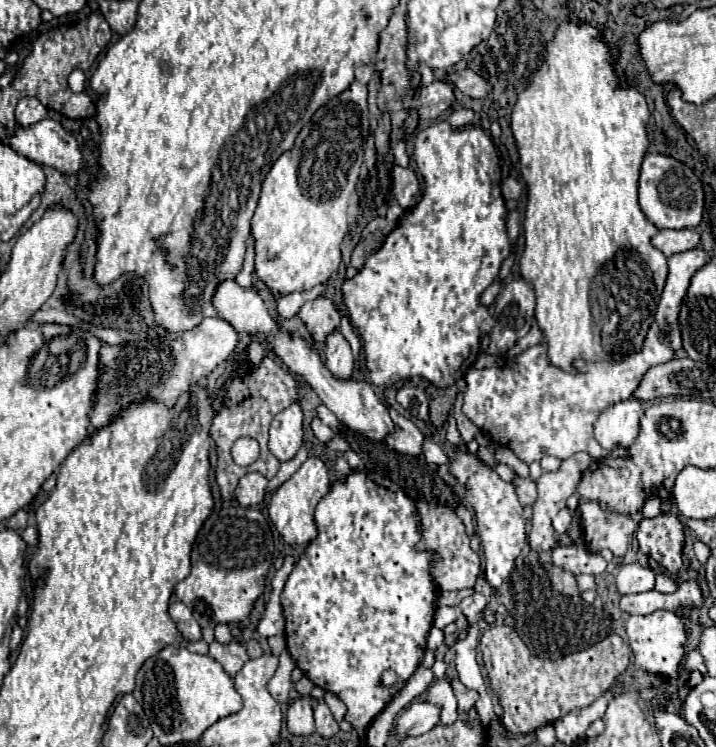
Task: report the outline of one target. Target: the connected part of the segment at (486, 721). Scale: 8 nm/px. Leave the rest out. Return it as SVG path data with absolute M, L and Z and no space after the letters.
M484 693L484 695L480 695L480 699L476 701L476 713L478 713L478 717L482 719L482 725L484 727L488 727L490 725L490 721L494 719L494 709L492 709L492 699L490 699L490 695L488 693Z

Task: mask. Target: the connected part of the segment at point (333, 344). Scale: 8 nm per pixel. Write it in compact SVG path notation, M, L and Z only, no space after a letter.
M334 329L326 337L326 367L332 371L334 377L340 379L348 379L352 375L354 369L352 351L340 329Z

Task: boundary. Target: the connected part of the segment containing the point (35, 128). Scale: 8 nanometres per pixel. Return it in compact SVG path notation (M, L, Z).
M54 119L38 121L38 123L34 123L34 125L30 125L28 129L22 129L22 127L16 129L16 131L8 137L8 145L10 145L16 153L20 153L20 155L32 159L34 163L54 167L54 169L58 169L60 173L76 175L78 171L84 169L82 149L78 147L76 139L74 139L68 131L64 131L64 127L62 127L60 123L56 123Z

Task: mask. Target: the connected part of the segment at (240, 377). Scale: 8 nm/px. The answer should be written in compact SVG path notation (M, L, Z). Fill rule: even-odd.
M264 357L260 369L249 370L241 362L238 364L238 374L229 380L226 384L226 396L224 398L222 408L210 427L210 435L218 447L218 471L216 471L216 481L220 485L220 491L224 495L224 499L230 499L240 477L246 475L246 471L256 471L262 473L264 477L272 479L278 473L280 461L270 453L268 449L268 427L270 421L274 419L274 415L282 409L286 409L288 405L292 405L298 399L298 391L296 391L296 381L294 375L288 373L284 367L280 367L274 359ZM240 437L254 437L260 443L260 457L248 465L248 467L238 467L232 457L230 457L230 449L232 443Z

